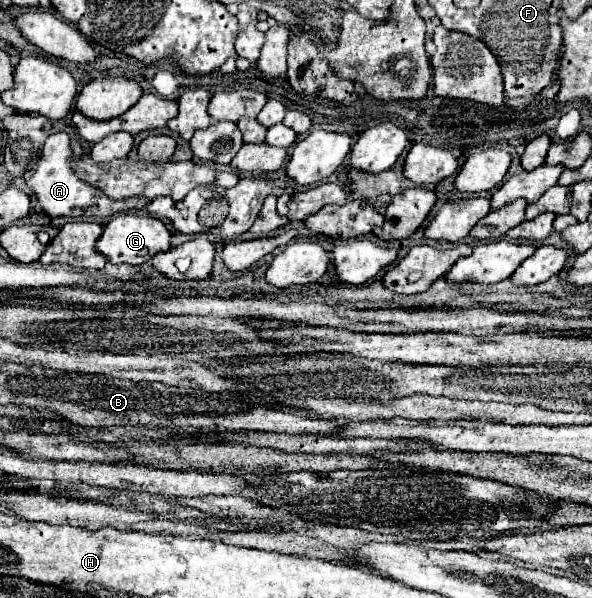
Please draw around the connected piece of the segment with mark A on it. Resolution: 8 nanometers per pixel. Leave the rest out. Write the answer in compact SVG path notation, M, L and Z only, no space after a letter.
M56 132L52 134L42 150L42 158L38 162L38 168L34 174L26 176L26 184L32 188L32 192L38 198L40 208L50 216L50 218L58 218L58 216L68 216L68 218L76 218L76 216L94 216L94 218L108 218L112 214L118 212L128 212L128 210L142 210L150 200L144 196L138 198L128 198L128 200L110 200L102 190L96 190L94 186L82 182L70 168L70 138L64 132Z

